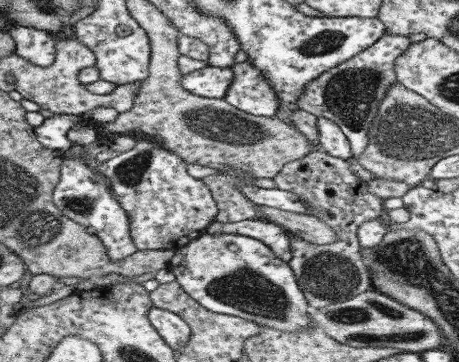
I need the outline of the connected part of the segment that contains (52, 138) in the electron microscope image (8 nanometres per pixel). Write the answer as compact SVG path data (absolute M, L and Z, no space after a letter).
M54 113L52 117L45 118L41 126L35 128L36 138L46 149L65 152L73 145L66 133L80 120L78 115Z

